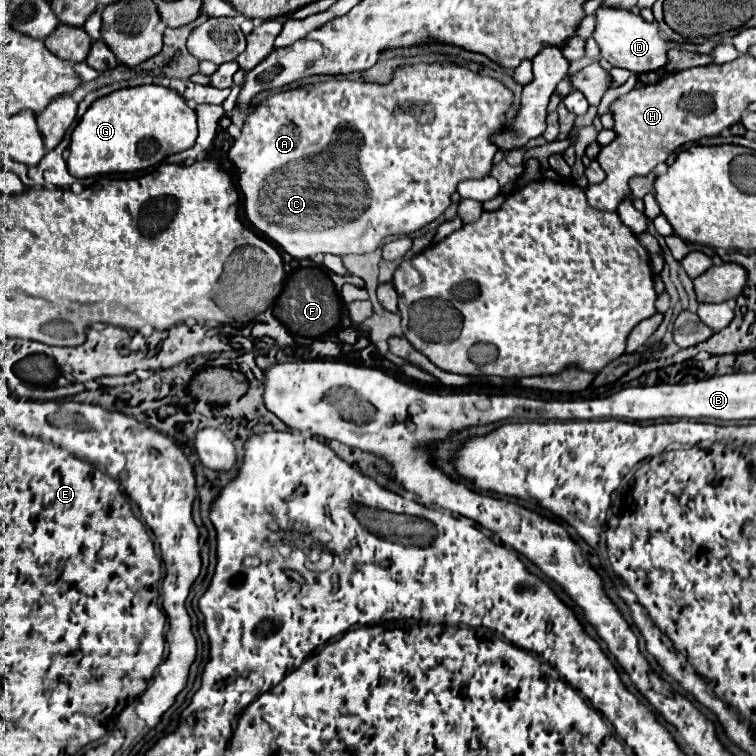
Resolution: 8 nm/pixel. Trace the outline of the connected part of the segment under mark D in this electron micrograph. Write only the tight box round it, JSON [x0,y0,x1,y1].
[592,6,668,72]

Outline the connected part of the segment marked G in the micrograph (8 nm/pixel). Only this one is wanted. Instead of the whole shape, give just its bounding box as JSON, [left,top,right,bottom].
[68,86,198,178]

